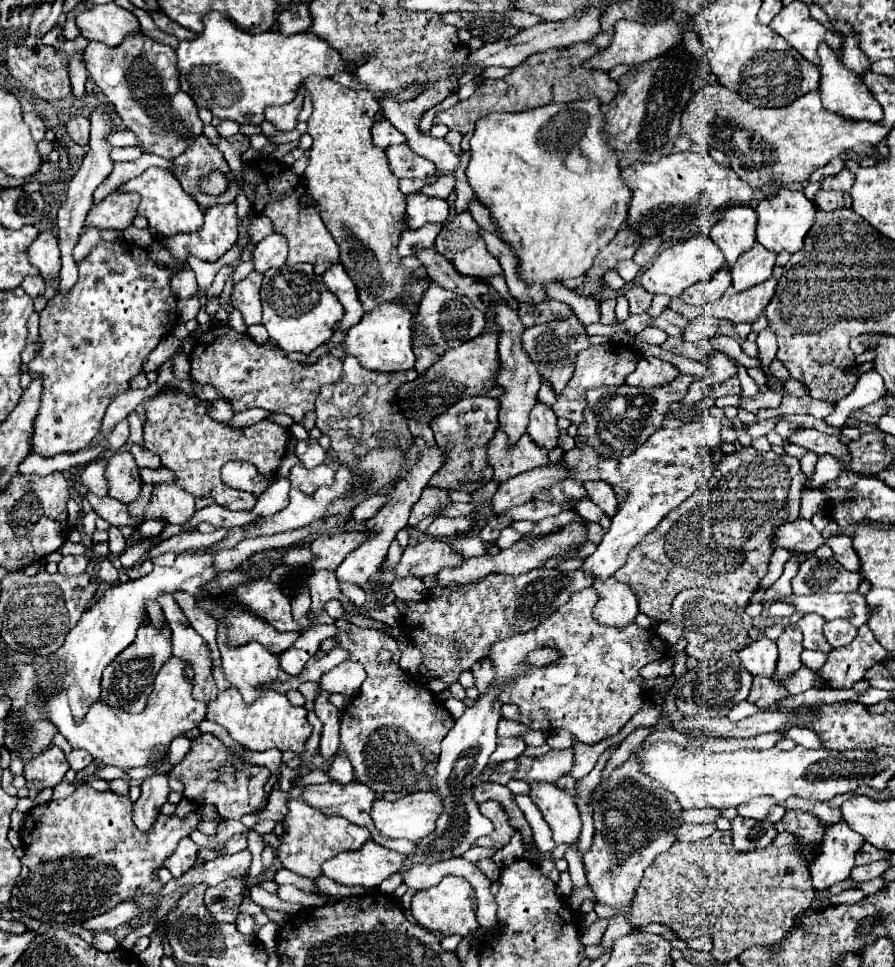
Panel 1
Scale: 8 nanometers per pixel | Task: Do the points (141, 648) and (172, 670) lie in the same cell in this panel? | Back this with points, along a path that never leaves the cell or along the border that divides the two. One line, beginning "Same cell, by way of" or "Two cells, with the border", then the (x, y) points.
Two cells, with the border (139, 714), (146, 707), (148, 698), (152, 694), (154, 680), (162, 669), (163, 663), (166, 663), (167, 659), (170, 659), (172, 655)

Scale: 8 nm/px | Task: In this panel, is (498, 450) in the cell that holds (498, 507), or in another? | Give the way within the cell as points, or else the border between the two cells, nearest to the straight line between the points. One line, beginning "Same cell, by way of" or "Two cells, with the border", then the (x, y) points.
Two cells, with the border (499, 485), (502, 485), (502, 482), (507, 482), (514, 476), (518, 476), (518, 474), (525, 474), (534, 468), (552, 465)

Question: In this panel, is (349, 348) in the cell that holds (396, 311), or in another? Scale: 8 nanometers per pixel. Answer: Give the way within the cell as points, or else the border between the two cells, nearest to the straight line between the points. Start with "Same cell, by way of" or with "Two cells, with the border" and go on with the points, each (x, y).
Same cell, by way of (358, 331)

